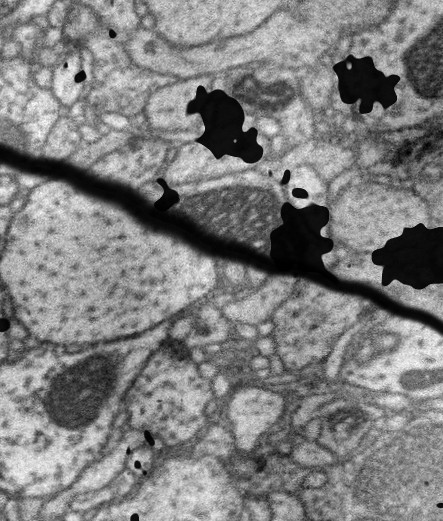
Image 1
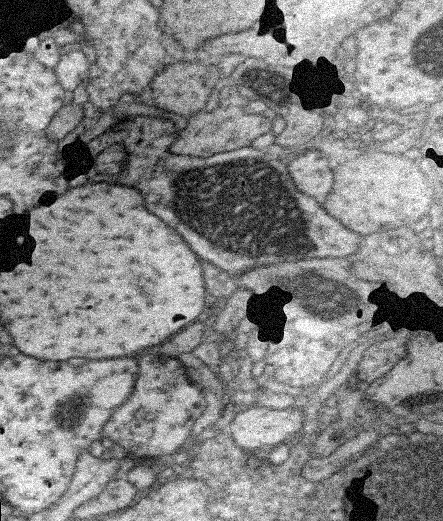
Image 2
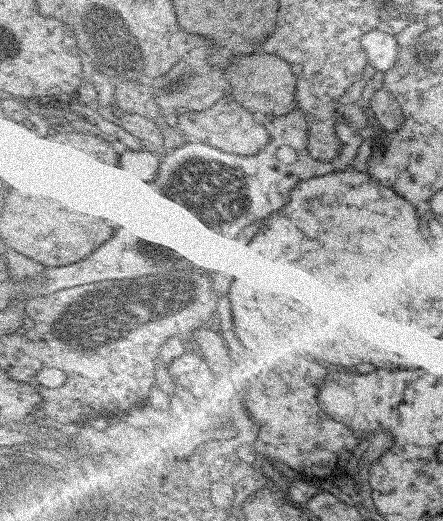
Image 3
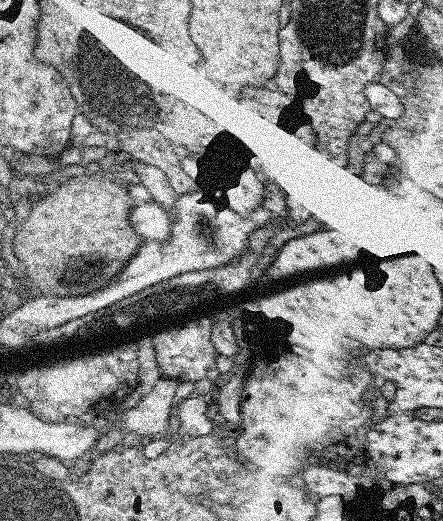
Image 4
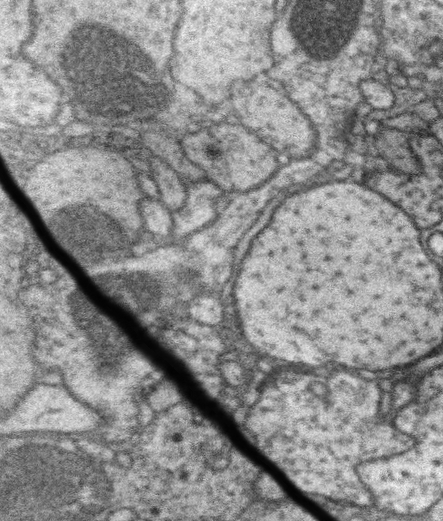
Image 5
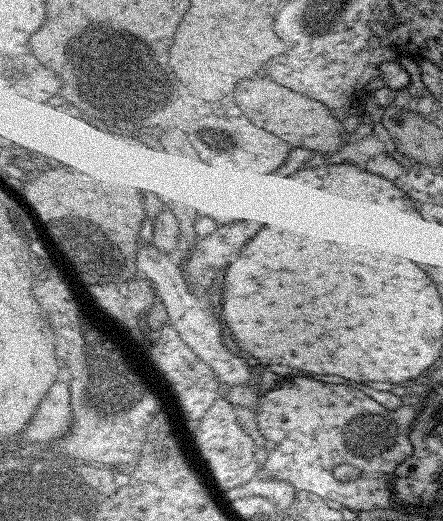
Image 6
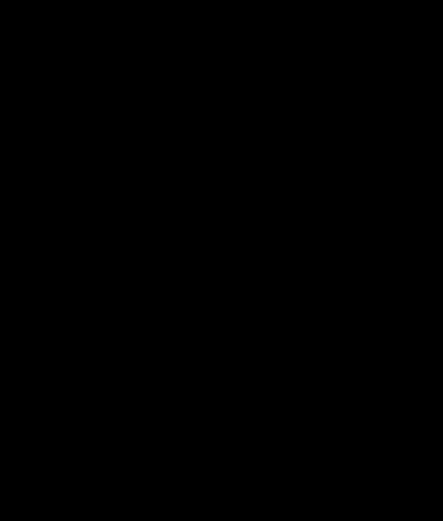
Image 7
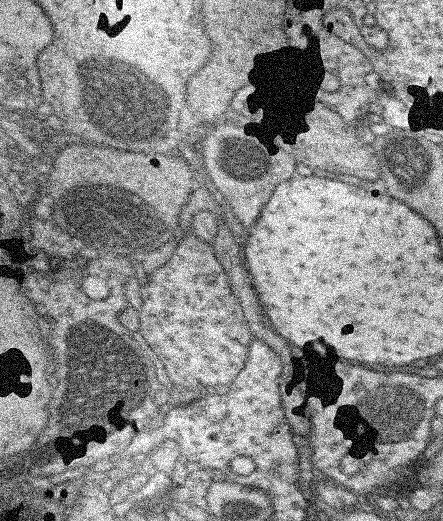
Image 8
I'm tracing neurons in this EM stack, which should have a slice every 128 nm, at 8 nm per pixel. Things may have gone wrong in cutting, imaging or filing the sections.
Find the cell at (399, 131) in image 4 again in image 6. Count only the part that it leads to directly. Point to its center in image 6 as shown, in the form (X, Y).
(425, 143)

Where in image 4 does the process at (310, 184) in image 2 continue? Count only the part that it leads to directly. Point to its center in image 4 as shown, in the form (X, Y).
(154, 222)

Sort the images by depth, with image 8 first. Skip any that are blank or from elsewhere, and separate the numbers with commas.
8, 6, 5, 4, 3, 2, 1

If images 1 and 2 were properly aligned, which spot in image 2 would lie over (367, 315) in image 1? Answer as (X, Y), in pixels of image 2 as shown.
(361, 331)

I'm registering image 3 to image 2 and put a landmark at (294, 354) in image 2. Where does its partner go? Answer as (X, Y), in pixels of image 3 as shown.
(133, 373)

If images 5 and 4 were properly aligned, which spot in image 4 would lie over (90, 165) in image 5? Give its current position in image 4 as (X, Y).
(95, 194)

